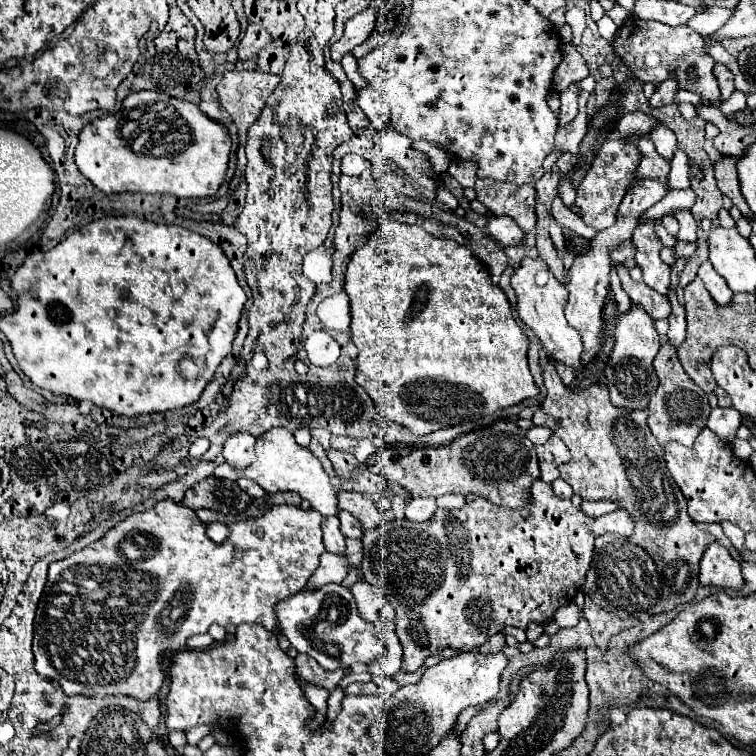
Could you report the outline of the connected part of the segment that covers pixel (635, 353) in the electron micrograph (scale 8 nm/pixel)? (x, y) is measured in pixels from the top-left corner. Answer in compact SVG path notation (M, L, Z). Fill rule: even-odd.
M632 306L630 312L618 316L614 336L616 336L616 344L610 354L610 360L606 362L606 370L604 370L608 378L610 400L616 408L644 410L648 408L648 402L658 386L658 378L656 378L656 370L652 362L656 358L656 352L662 340L654 328L654 320L642 308Z

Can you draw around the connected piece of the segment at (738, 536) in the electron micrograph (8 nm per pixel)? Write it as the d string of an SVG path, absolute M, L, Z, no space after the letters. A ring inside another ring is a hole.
M722 522L722 530L724 530L724 534L730 538L730 542L732 542L738 550L742 550L742 544L744 544L744 530L738 528L738 526L734 526L732 522Z

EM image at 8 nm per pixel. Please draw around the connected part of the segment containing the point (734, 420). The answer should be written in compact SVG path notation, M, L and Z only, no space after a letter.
M714 408L708 418L708 428L714 430L724 442L732 442L736 438L736 430L742 424L742 414L734 408Z

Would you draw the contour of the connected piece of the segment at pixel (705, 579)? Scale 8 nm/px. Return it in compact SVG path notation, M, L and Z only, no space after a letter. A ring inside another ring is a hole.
M712 542L704 550L704 556L700 560L700 584L712 584L730 590L740 590L744 586L740 564L718 542Z

